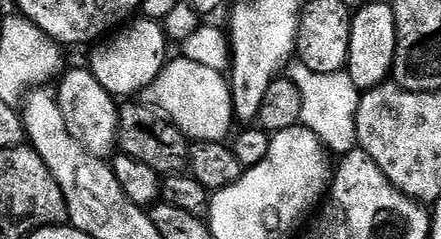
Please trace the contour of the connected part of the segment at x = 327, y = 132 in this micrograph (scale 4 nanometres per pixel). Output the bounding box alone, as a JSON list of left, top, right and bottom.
[295,64,361,155]

